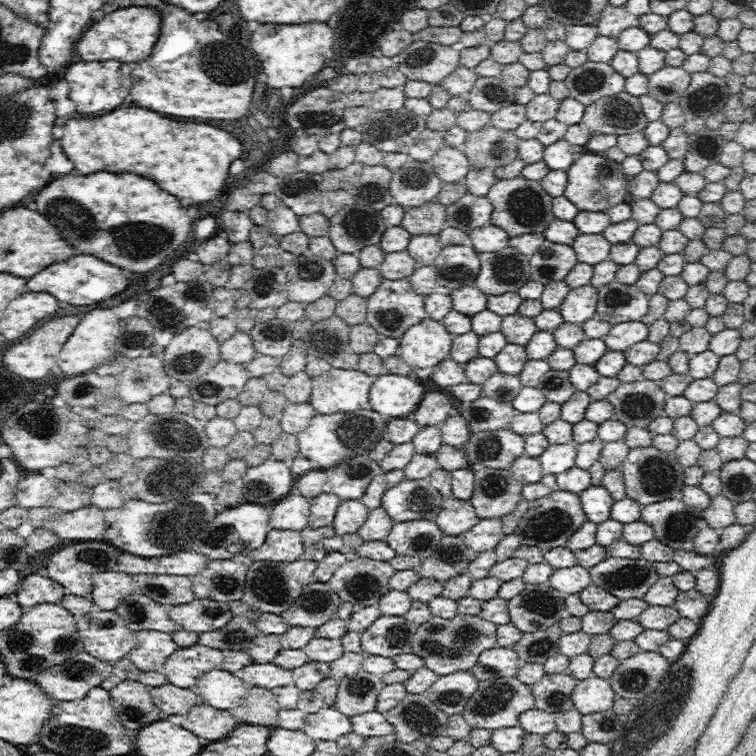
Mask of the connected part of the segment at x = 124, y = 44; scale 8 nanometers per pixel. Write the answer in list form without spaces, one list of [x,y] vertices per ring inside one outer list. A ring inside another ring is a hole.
[[[127,6],[112,9],[108,14],[100,14],[83,32],[77,41],[77,51],[82,60],[120,60],[120,62],[140,62],[146,60],[156,44],[162,28],[162,13],[158,7]]]

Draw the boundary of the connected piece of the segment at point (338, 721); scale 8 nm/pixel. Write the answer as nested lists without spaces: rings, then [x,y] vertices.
[[[325,706],[316,713],[308,714],[302,730],[316,742],[336,741],[343,734],[353,732],[350,717],[342,714],[334,706]]]

